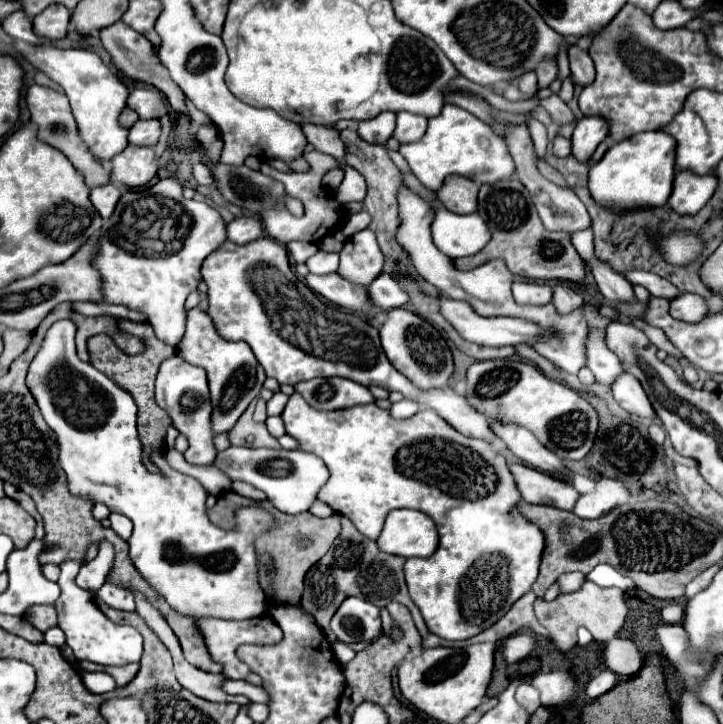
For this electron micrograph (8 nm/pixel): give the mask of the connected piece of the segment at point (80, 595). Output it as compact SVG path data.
M63 562L61 576L57 580L61 588L61 596L55 602L55 608L59 616L59 628L67 636L67 646L73 650L77 660L89 660L103 666L125 666L129 662L139 662L143 652L141 634L131 626L117 626L109 622L109 618L93 602L93 596L75 584L79 568L81 568L79 562Z

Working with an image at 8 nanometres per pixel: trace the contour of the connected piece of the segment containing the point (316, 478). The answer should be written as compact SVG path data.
M229 446L219 452L213 462L231 480L241 480L257 490L265 492L271 504L285 514L307 512L311 502L317 498L319 488L327 482L329 472L319 456L303 450L271 450L271 448L249 448L249 446Z

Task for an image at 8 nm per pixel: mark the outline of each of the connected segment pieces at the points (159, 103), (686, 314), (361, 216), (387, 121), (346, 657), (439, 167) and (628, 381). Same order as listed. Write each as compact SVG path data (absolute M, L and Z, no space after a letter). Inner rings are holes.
M137 88L129 94L127 106L139 114L139 118L161 118L167 114L165 98L159 90Z
M679 294L669 302L669 314L673 314L673 318L677 320L699 322L701 318L705 318L707 306L705 300L697 294Z
M365 210L357 212L357 214L351 214L345 218L343 226L341 226L341 232L345 236L353 236L357 230L365 230L369 226L369 214Z
M385 112L385 114L379 114L373 120L361 122L357 126L357 134L365 142L385 144L391 138L391 134L393 134L393 126L395 126L395 114L393 112Z
M337 642L333 646L333 652L335 652L335 658L337 658L339 664L347 664L355 656L355 652L347 644L343 644L343 642Z
M445 104L441 114L429 118L429 126L425 136L419 142L399 148L401 156L411 166L413 174L421 180L423 186L429 190L439 190L447 176L465 176L473 182L481 184L495 184L499 180L509 180L515 172L515 164L501 142L499 136L493 134L489 124L479 120L477 116L461 110L455 104Z
M621 374L621 378L617 378L617 382L611 386L611 390L613 390L617 404L621 408L625 408L629 414L635 414L635 416L647 418L647 420L657 418L645 390L637 382L637 378L633 378L631 374Z

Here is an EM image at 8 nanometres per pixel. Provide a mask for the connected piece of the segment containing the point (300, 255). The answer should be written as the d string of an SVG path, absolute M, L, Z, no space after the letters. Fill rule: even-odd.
M289 242L287 250L297 264L305 264L313 254L319 252L319 246L313 242Z

